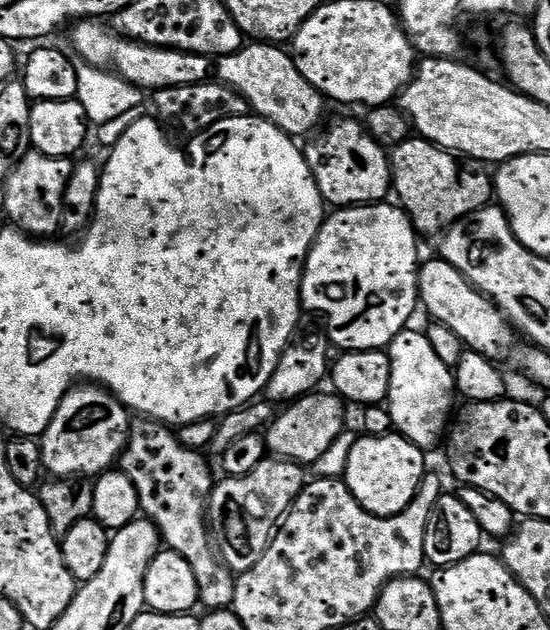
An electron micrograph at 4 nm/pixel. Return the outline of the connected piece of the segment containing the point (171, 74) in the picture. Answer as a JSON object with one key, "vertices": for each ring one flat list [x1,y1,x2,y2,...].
{"vertices":[[91,18,79,20,73,25,74,33,70,40,85,63,104,68,143,90,205,84,211,79,211,57,195,52,178,52,175,48,151,48,148,44,139,44,137,40,128,40,102,24,105,23]]}

